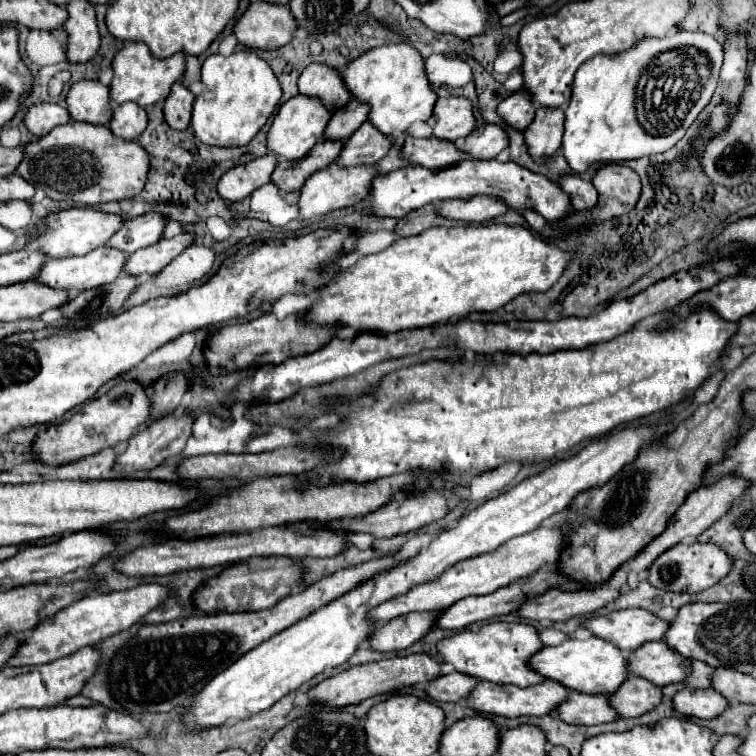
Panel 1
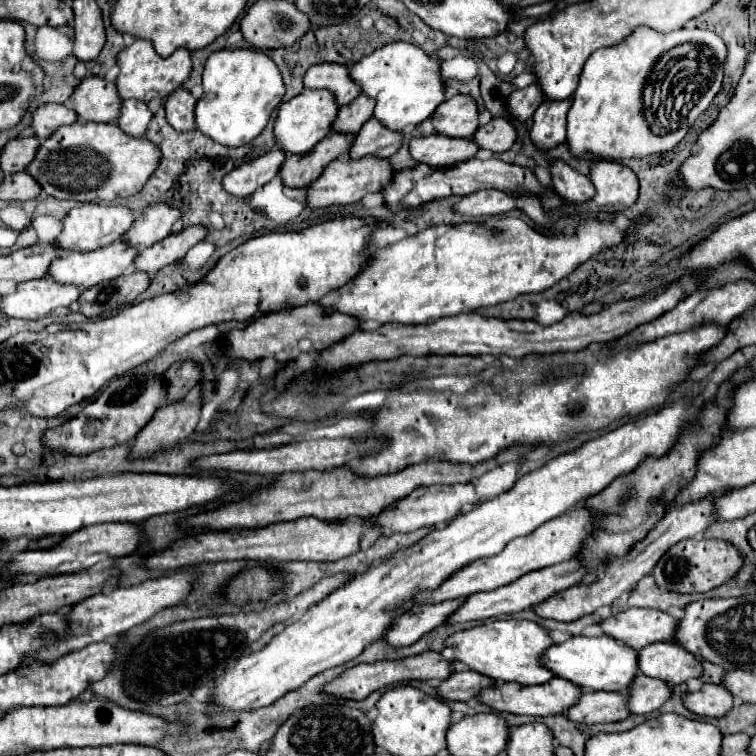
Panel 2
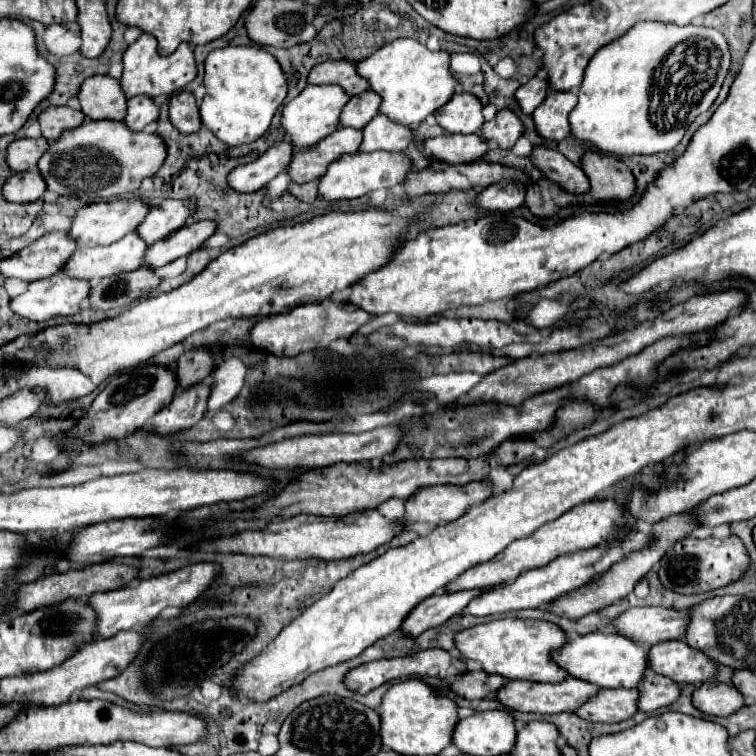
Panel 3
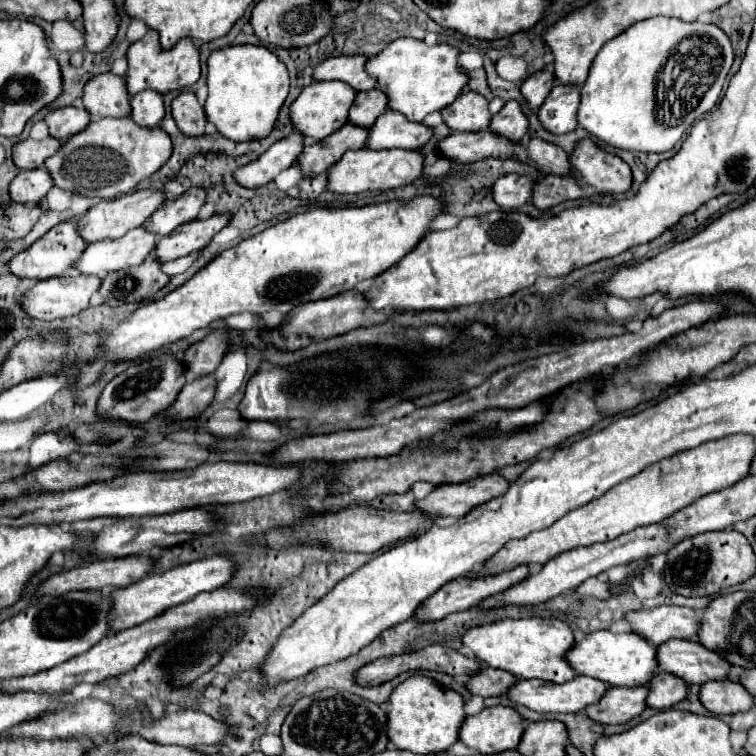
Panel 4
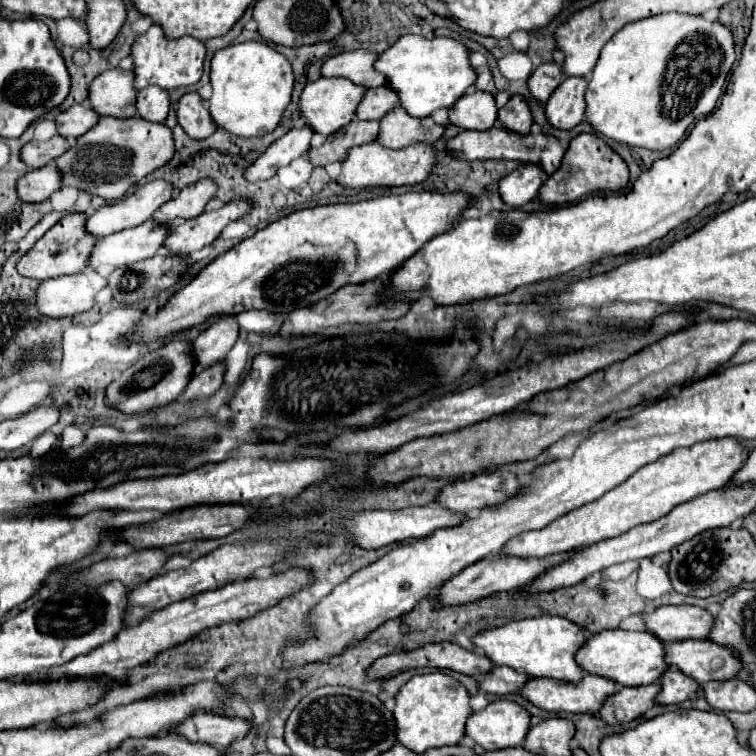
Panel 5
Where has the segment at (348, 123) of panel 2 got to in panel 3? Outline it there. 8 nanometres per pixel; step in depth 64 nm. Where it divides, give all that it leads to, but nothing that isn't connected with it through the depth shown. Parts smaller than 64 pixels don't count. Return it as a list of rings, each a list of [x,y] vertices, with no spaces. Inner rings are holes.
[[[362,92],[360,96],[352,96],[352,100],[344,106],[340,116],[340,126],[352,126],[352,128],[364,128],[372,116],[376,116],[380,110],[380,96],[376,92]]]

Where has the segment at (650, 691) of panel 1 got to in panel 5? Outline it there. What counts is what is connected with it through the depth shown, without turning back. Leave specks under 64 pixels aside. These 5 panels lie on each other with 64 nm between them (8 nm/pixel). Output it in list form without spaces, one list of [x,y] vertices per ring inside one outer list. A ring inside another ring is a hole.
[[[668,668],[658,682],[662,686],[656,698],[658,704],[680,704],[688,700],[692,694],[696,694],[700,688],[696,680],[692,680],[690,676],[684,676],[684,672],[676,672],[676,668]]]

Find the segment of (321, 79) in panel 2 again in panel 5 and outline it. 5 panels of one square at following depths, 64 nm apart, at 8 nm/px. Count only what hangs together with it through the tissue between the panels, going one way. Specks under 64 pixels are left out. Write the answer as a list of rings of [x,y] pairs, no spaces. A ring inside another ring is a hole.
[[[342,52],[324,62],[322,76],[344,76],[366,88],[384,86],[384,74],[374,70],[376,60],[374,52]]]

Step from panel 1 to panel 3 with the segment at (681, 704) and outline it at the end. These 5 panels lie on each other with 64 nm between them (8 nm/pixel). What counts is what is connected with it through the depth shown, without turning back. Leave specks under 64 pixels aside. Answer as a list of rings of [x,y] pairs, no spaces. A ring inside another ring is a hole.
[[[702,682],[702,686],[694,692],[694,704],[704,714],[710,716],[730,716],[742,706],[746,706],[744,696],[732,688],[732,684],[722,682]]]

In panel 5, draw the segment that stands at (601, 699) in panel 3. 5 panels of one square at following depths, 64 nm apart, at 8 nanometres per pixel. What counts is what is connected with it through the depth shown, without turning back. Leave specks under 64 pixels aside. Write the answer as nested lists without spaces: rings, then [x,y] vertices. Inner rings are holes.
[[[660,684],[622,688],[606,700],[598,716],[608,724],[628,724],[656,704],[656,692],[660,692]]]

